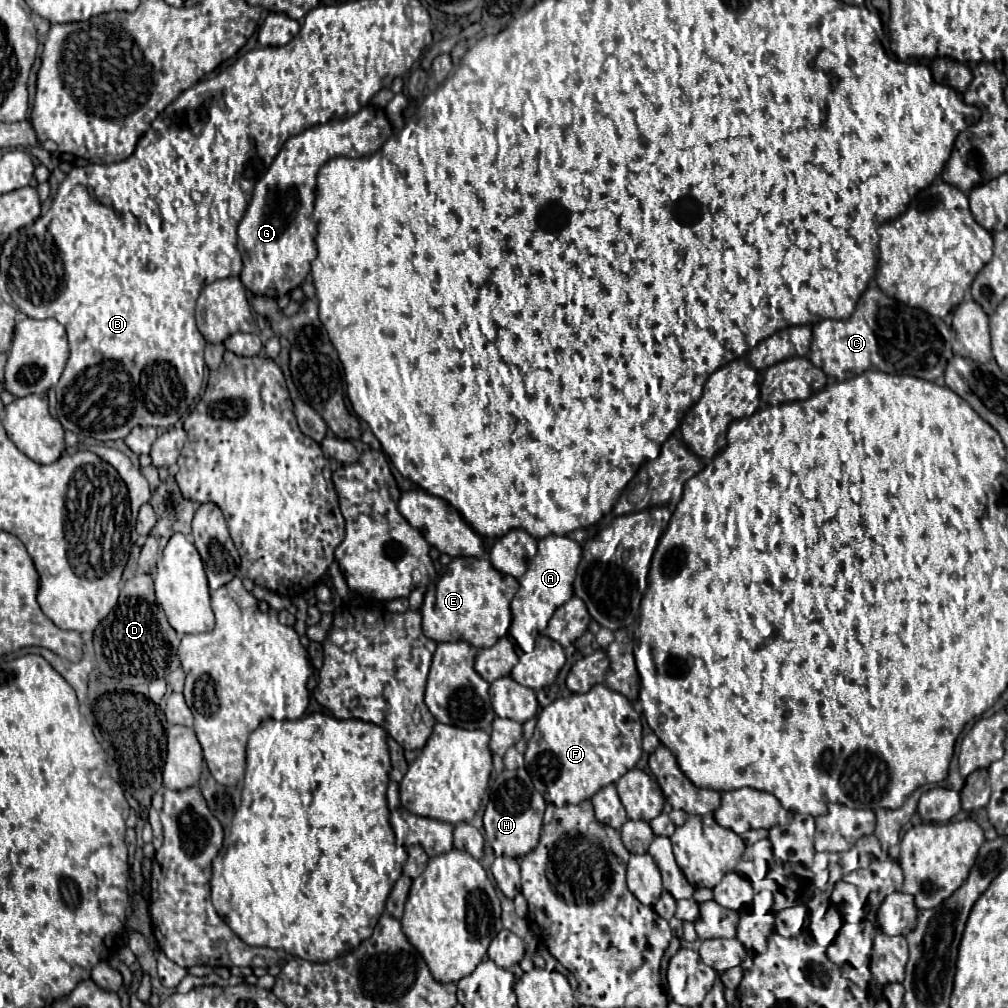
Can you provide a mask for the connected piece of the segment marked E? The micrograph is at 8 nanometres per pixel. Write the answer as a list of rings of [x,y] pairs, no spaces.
[[[455,557],[447,565],[443,577],[427,587],[421,605],[423,633],[441,641],[467,641],[473,647],[491,647],[507,635],[511,625],[511,601],[519,589],[519,581],[499,573],[487,557]]]

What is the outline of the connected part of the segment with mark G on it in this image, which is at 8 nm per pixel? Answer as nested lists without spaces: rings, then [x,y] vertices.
[[[371,105],[371,113],[369,107],[361,109],[357,115],[349,117],[349,119],[337,119],[337,121],[329,121],[325,125],[315,125],[295,137],[291,137],[283,149],[277,153],[273,165],[269,167],[269,171],[263,175],[261,181],[257,181],[251,203],[247,207],[245,217],[239,223],[237,229],[237,237],[239,237],[239,253],[243,257],[243,271],[241,271],[241,281],[243,285],[253,293],[253,295],[265,295],[265,297],[285,297],[287,293],[291,293],[293,289],[297,289],[303,279],[307,277],[307,273],[311,271],[311,261],[315,259],[315,217],[311,217],[311,209],[315,203],[315,177],[319,167],[337,155],[343,157],[369,157],[373,153],[377,153],[383,143],[393,135],[393,127],[391,121],[387,119],[385,125],[385,111],[377,109]]]

